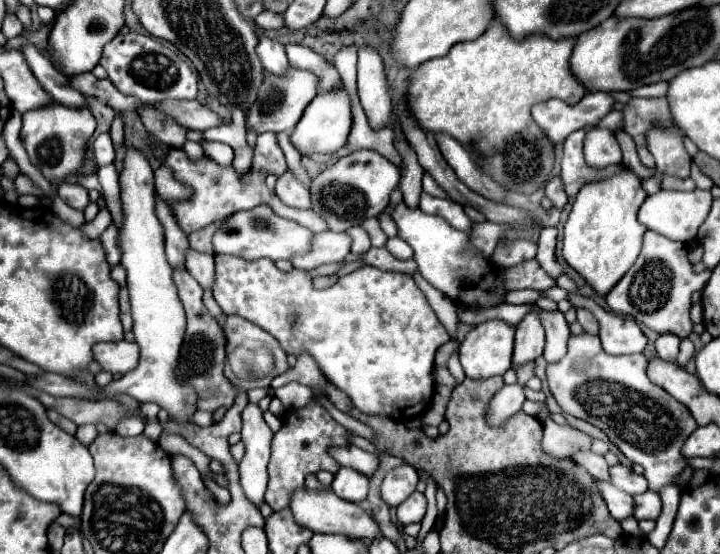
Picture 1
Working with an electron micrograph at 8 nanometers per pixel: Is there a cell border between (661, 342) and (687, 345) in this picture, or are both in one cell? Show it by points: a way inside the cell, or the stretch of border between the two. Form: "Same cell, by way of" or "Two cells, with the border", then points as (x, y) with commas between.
Two cells, with the border (676, 363), (680, 352), (680, 343), (682, 342), (682, 339)

